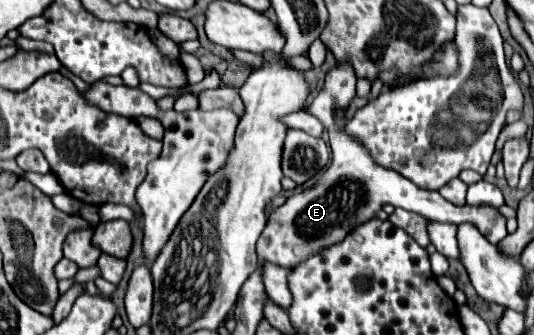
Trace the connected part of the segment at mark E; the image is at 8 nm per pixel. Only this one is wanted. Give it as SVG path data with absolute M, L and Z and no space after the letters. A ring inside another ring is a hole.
M336 64L328 76L322 92L314 98L312 106L306 108L326 126L330 134L330 148L332 148L332 164L322 174L322 178L310 186L308 190L290 196L280 208L276 208L268 224L258 240L258 258L278 264L286 270L294 270L302 260L324 252L326 248L342 242L354 228L366 224L368 220L376 218L376 212L382 210L384 204L392 204L396 208L412 210L422 216L430 216L434 222L448 222L448 224L464 224L472 222L478 224L478 230L492 242L498 244L506 232L506 218L498 214L496 208L488 206L454 206L444 200L438 192L426 192L416 184L410 184L402 174L384 168L374 162L372 154L366 146L346 132L346 110L356 96L356 76L350 64ZM336 110L342 110L342 124L336 118Z

